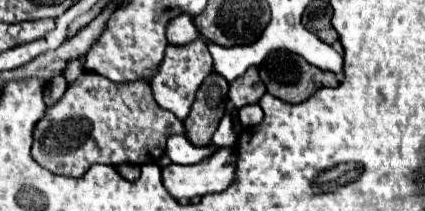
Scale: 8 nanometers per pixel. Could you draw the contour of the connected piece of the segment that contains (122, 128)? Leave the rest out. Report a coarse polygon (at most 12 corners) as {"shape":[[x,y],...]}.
{"shape":[[82,72],[32,156],[78,178],[164,156],[182,120],[146,80]]}

